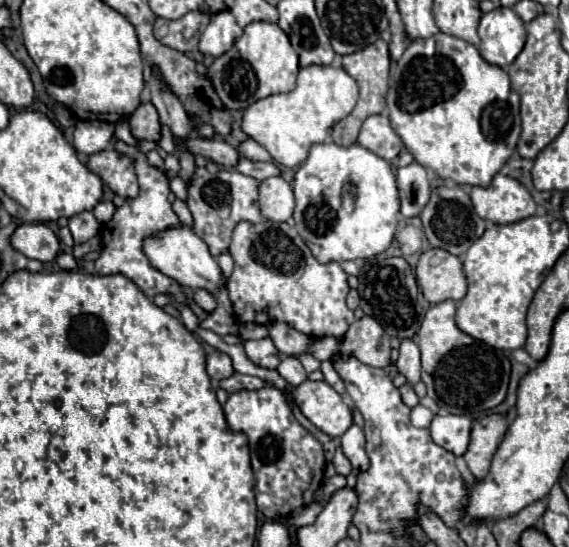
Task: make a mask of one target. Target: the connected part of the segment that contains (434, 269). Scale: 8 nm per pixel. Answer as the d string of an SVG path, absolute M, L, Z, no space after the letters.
M428 249L420 255L416 265L416 281L430 303L440 303L446 299L460 301L466 293L466 277L464 277L462 261L452 253L444 253L444 249Z

